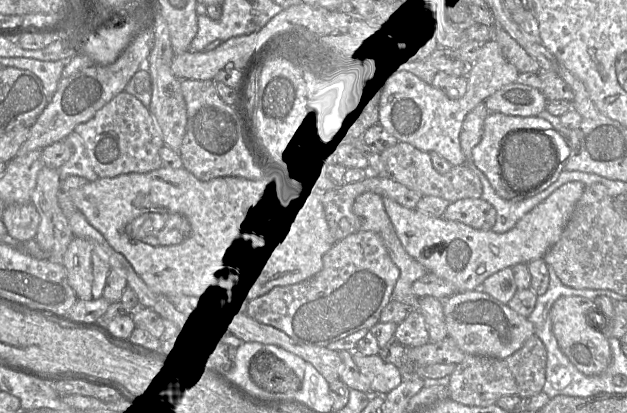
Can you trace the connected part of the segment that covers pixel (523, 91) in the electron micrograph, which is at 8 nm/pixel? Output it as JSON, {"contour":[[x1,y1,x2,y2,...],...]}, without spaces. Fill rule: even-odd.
{"contour":[[513,82,506,84,490,95,485,105,489,112,512,116,538,116,546,108,546,98,541,90]]}

